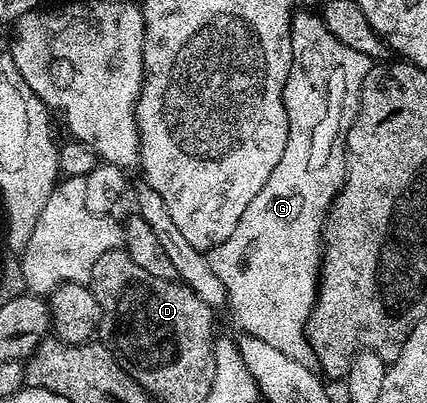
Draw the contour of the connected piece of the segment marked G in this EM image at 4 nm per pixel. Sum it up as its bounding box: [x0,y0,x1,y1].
[207,16,370,361]

